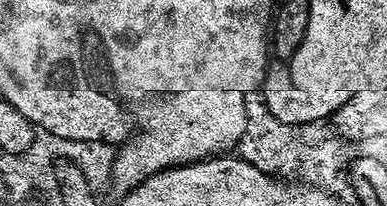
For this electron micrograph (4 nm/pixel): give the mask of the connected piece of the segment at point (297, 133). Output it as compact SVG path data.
M266 106L252 108L249 114L245 133L237 144L237 153L240 159L267 175L284 177L303 181L311 179L311 167L315 171L331 171L331 183L343 183L343 187L351 187L348 177L351 164L360 158L355 143L340 143L325 128L315 125L289 125L276 119Z

